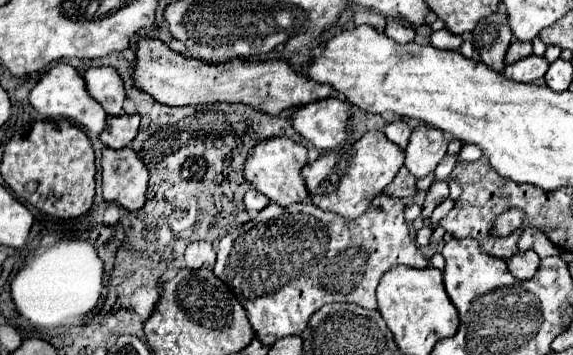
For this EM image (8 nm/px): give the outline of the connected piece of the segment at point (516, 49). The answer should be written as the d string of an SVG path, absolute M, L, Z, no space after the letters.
M513 41L505 53L505 65L511 65L527 55L531 55L533 49L531 49L531 43L523 43L523 41Z

